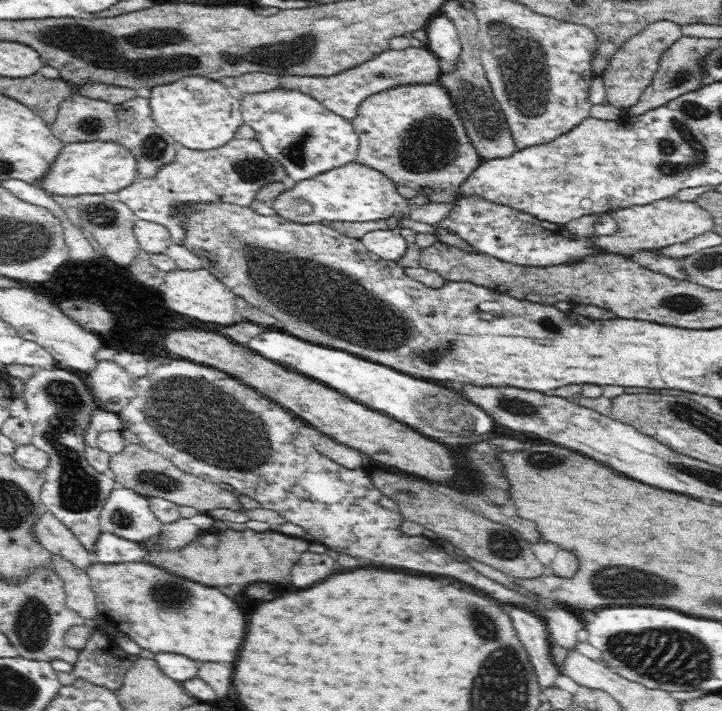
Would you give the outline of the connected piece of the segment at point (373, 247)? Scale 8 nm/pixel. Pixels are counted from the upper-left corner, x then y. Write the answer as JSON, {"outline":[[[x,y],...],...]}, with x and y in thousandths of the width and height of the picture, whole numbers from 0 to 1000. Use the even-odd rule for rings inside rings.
{"outline":[[[553,319],[508,326],[499,338],[526,364],[550,367],[564,353],[565,340],[553,328]]]}

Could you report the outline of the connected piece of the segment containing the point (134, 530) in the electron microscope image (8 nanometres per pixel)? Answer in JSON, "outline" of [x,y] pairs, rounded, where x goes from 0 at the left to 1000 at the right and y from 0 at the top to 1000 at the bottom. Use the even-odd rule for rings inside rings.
{"outline":[[[177,686],[152,692],[139,720],[139,747],[197,764],[223,748],[224,737],[211,722],[202,699]]]}

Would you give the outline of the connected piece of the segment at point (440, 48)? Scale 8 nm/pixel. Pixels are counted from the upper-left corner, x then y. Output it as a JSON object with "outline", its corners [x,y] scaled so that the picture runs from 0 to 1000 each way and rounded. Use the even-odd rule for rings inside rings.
{"outline":[[[608,17],[587,42],[593,48],[593,69],[609,83],[623,89],[629,98],[632,96],[630,87],[639,75],[639,59],[627,30]]]}

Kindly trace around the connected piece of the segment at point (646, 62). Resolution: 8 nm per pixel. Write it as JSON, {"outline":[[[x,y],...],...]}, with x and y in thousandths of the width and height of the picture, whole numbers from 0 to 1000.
{"outline":[[[934,30],[906,31],[886,48],[875,51],[861,68],[852,73],[846,84],[842,86],[842,93],[831,105],[838,121],[838,139],[842,141],[842,146],[861,155],[881,146],[892,125],[903,117],[906,104],[911,98],[911,90],[914,90],[916,76],[946,51],[943,39],[945,37]]]}

